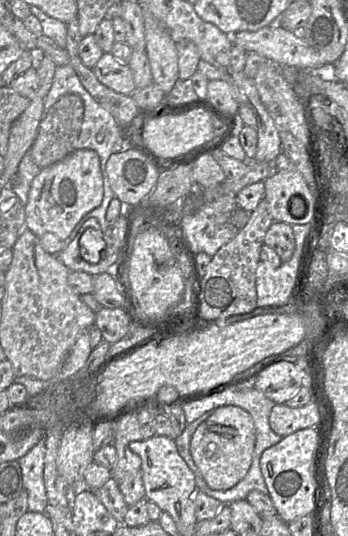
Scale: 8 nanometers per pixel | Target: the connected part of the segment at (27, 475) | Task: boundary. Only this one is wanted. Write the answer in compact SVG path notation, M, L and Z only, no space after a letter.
M44 441L36 444L27 454L19 458L24 489L28 494L28 511L45 513L47 496L43 481L46 447Z

